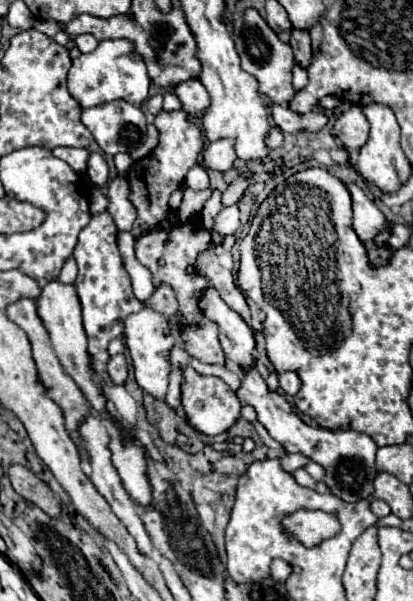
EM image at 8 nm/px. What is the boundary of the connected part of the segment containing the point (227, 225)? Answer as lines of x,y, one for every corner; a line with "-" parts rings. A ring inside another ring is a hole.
224,206
214,218
214,230
222,236
234,234
240,228
240,212
236,206

